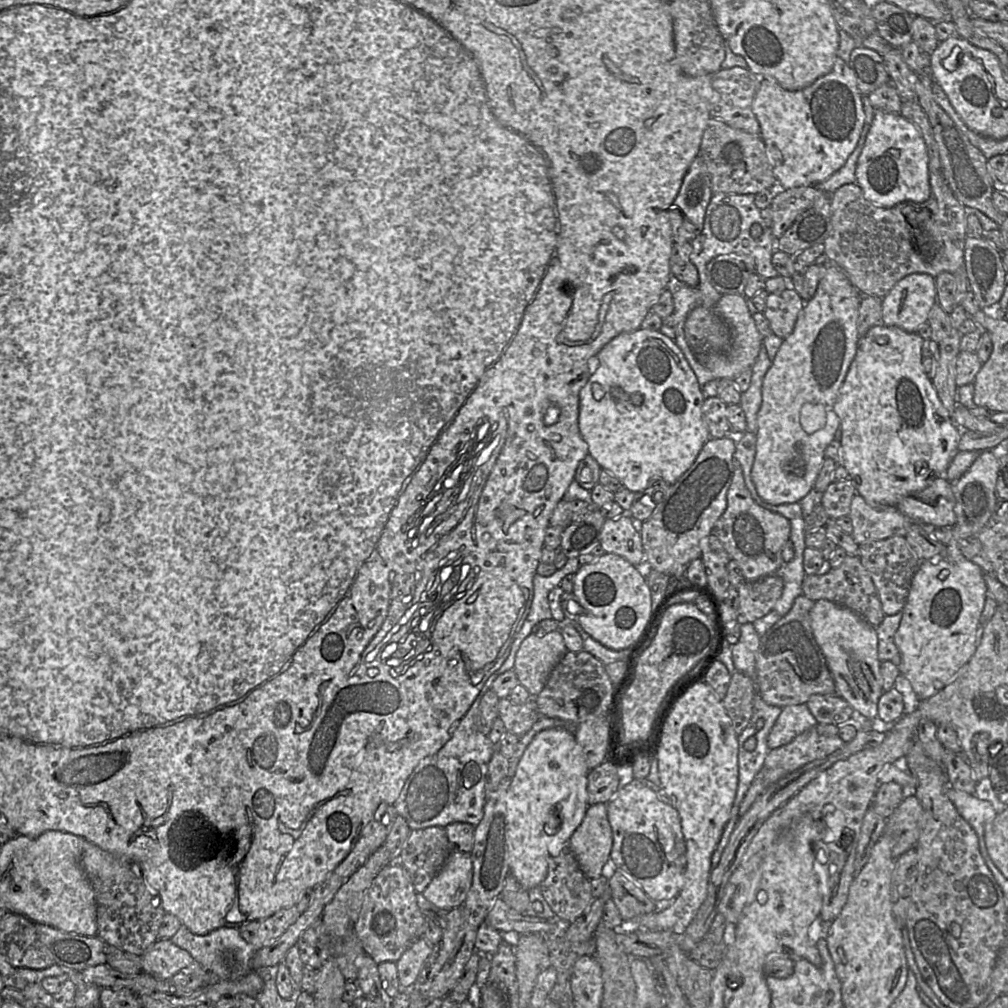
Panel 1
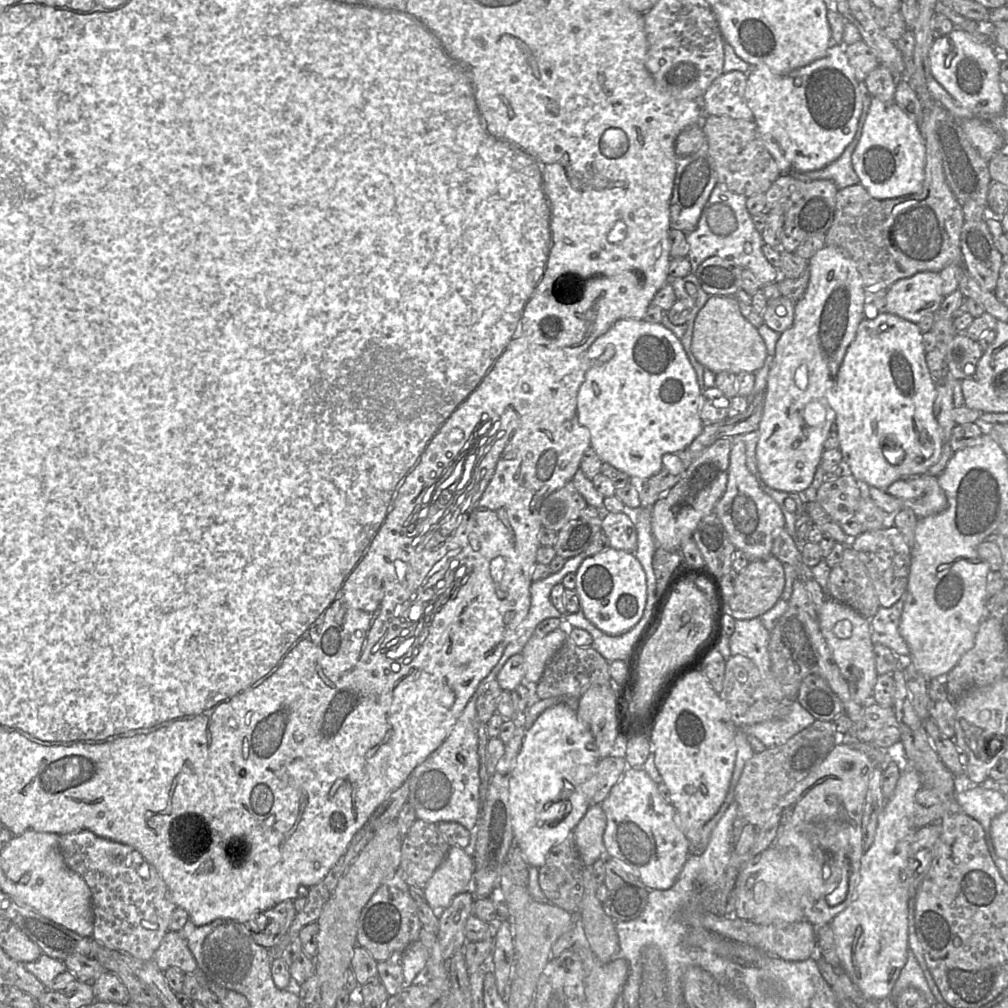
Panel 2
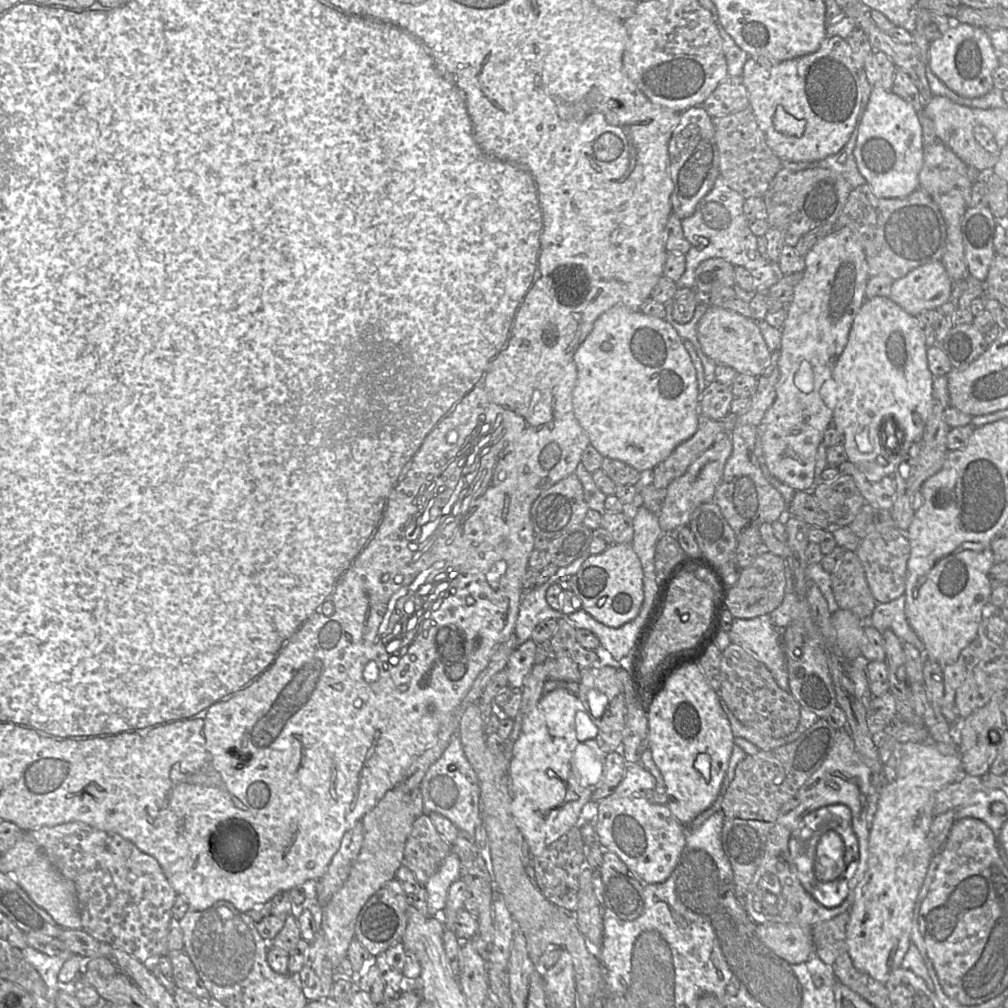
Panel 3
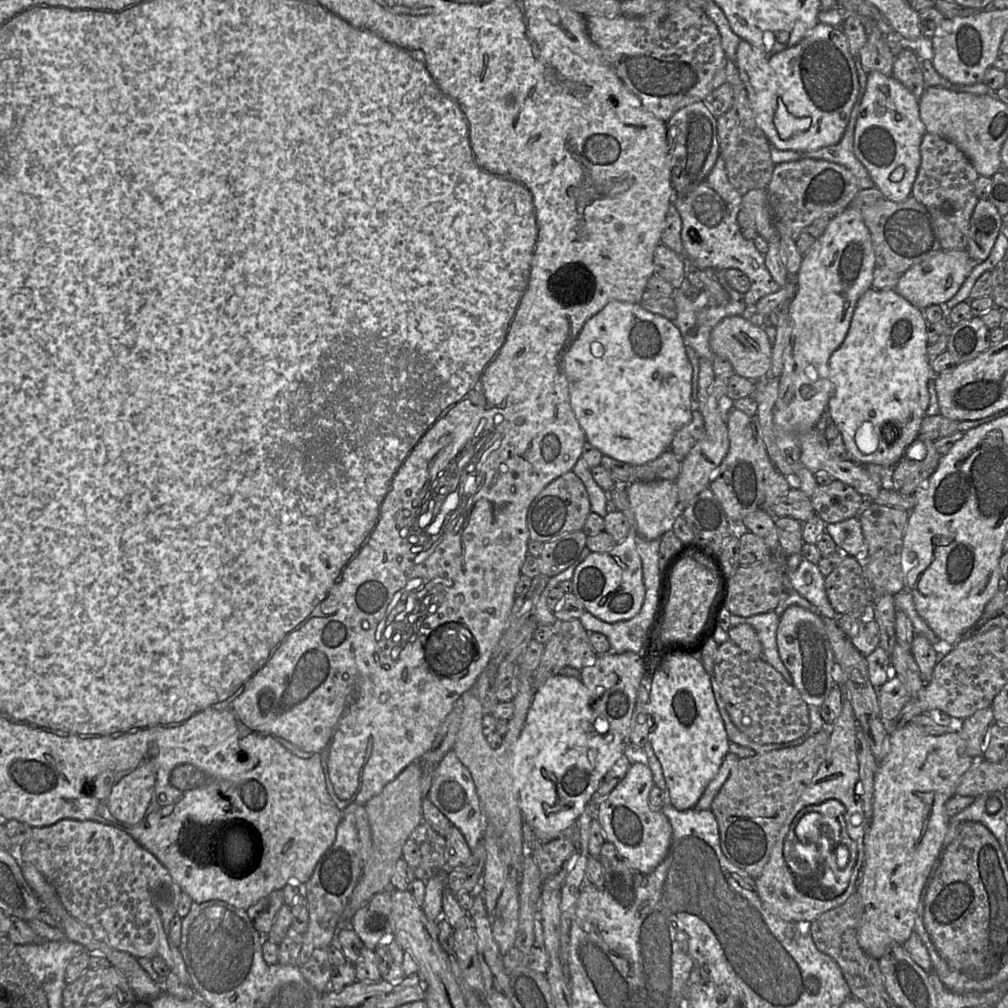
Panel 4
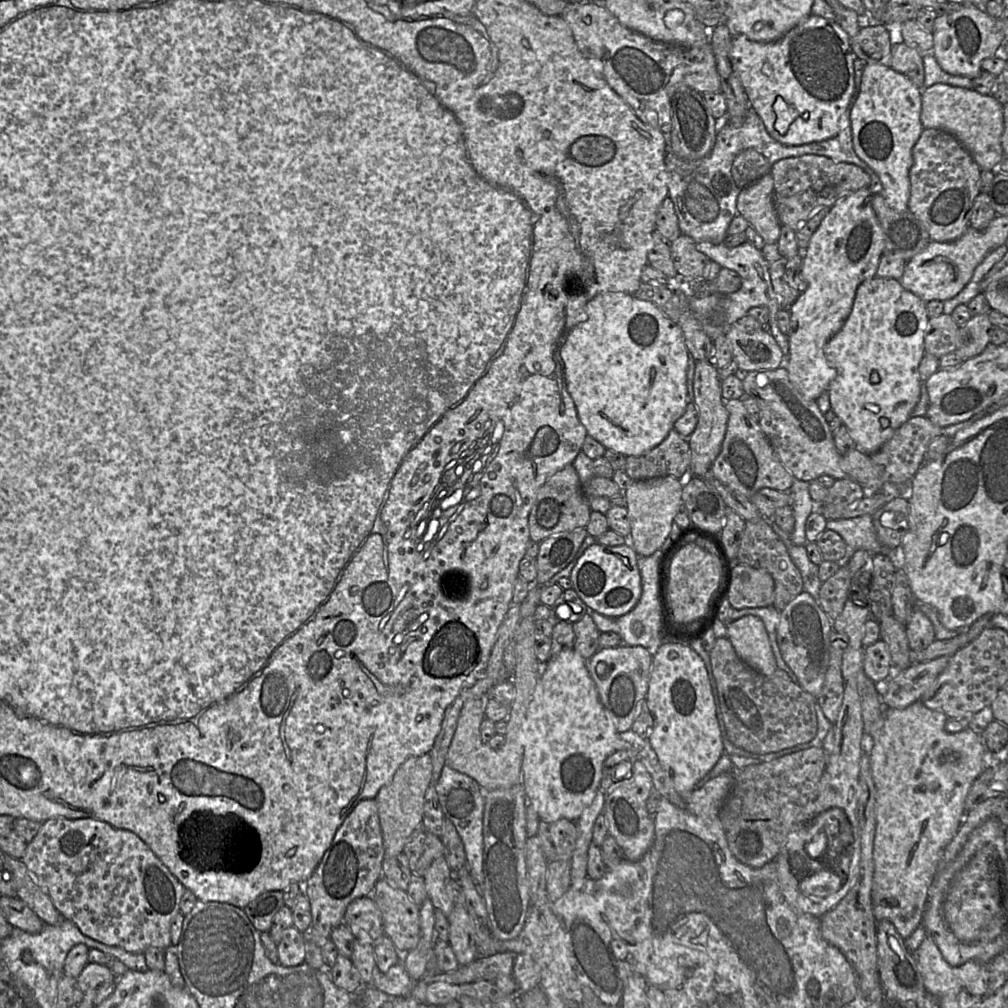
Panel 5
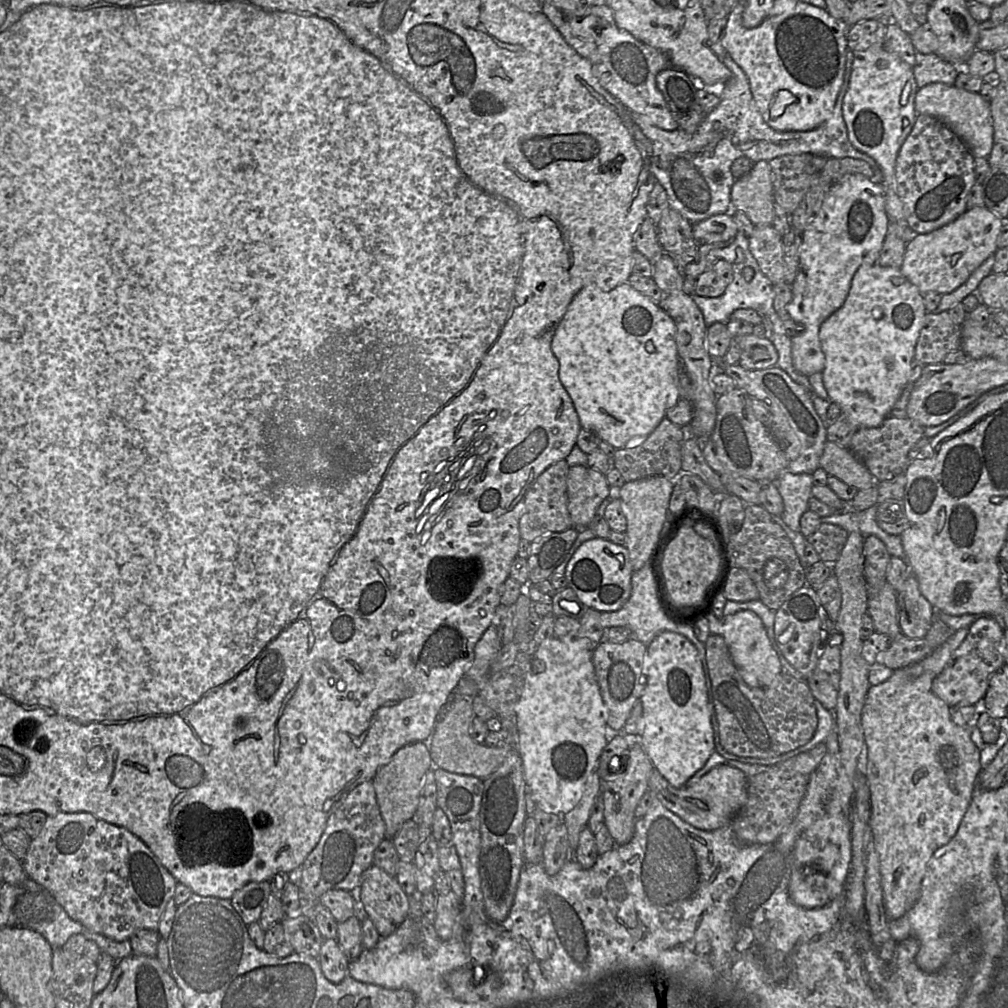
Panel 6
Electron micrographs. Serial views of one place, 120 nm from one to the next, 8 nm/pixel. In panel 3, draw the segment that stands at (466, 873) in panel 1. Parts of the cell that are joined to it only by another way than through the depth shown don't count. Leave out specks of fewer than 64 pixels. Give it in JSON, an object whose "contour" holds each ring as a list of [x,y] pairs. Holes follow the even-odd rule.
{"contour":[[[450,851],[437,871],[424,885],[430,916],[441,920],[441,914],[446,906],[449,887],[460,878],[460,860],[455,853]]]}

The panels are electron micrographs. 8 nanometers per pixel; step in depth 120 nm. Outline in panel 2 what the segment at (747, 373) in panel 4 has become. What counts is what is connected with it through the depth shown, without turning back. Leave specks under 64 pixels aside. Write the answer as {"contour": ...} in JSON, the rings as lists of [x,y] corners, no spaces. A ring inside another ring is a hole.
{"contour":[[[710,296],[694,321],[691,350],[695,358],[714,373],[723,371],[735,375],[755,373],[768,356],[763,338],[739,309],[735,296]]]}

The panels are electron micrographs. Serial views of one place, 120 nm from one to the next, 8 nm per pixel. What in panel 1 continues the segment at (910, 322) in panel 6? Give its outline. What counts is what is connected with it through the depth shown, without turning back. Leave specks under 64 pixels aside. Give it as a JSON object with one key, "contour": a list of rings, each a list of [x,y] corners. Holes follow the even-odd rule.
{"contour":[[[883,324],[872,327],[866,335],[861,337],[858,341],[855,357],[849,367],[834,403],[834,411],[840,419],[840,428],[842,429],[840,463],[846,468],[849,478],[855,481],[857,493],[872,506],[896,506],[903,498],[910,496],[915,492],[924,490],[936,477],[940,477],[947,471],[953,458],[957,452],[959,452],[958,444],[962,429],[955,424],[950,413],[943,406],[930,377],[924,371],[922,365],[923,341],[924,339],[917,332],[908,333],[899,327],[885,326]],[[919,461],[924,461],[927,464],[927,467],[921,469],[919,473],[917,473],[915,465]]]}

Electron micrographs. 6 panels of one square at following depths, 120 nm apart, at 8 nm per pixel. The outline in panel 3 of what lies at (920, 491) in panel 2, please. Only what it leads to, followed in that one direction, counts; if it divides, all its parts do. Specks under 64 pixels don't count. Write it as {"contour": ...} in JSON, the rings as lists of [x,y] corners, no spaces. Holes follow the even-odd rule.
{"contour":[[[848,460],[838,467],[840,474],[850,475],[866,503],[874,508],[891,510],[895,495],[895,480],[893,476],[886,476],[880,481],[873,482]]]}

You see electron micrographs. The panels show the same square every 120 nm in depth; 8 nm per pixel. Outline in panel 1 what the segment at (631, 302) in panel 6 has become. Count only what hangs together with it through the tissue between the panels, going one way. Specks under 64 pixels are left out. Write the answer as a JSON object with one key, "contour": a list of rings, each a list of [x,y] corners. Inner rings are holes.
{"contour":[[[639,328],[632,332],[622,333],[608,342],[597,354],[599,368],[591,374],[589,380],[580,390],[579,396],[579,429],[583,439],[588,444],[589,454],[597,461],[602,469],[606,469],[617,477],[624,487],[632,492],[646,489],[656,481],[665,481],[673,485],[694,463],[704,444],[709,440],[710,434],[705,424],[702,405],[704,402],[703,387],[698,383],[697,377],[689,366],[685,356],[676,343],[663,335],[660,331]],[[621,388],[629,398],[615,399],[612,390]]]}

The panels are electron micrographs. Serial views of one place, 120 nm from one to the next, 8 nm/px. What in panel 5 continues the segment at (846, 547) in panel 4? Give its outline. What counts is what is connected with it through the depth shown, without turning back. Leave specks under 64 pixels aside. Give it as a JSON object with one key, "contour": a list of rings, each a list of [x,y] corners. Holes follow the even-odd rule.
{"contour":[[[870,514],[848,519],[828,520],[826,528],[837,532],[851,552],[866,550],[871,554],[886,554],[896,561],[896,550],[887,549],[878,541]]]}

